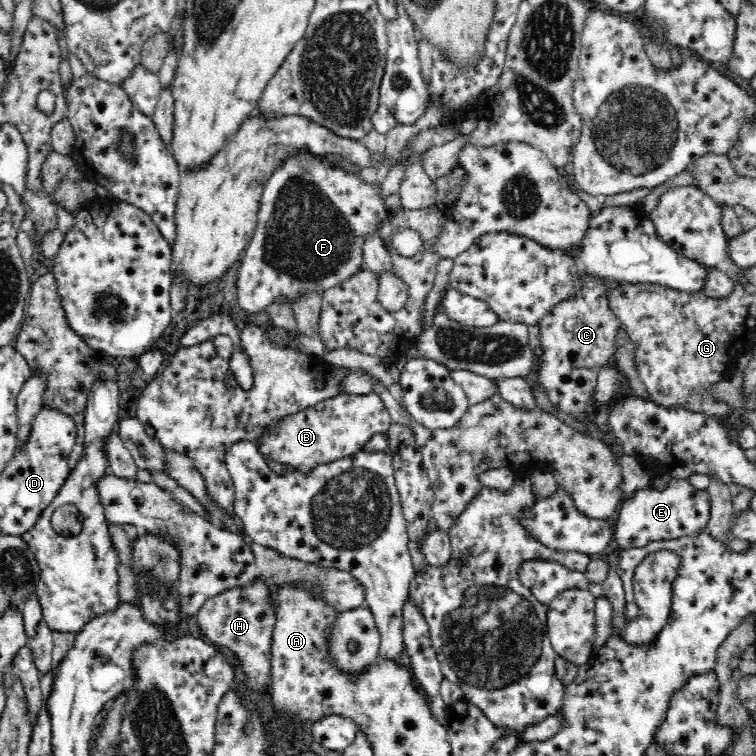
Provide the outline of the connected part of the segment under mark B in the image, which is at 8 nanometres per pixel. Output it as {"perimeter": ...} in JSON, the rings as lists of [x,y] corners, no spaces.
{"perimeter":[[[344,392],[320,402],[319,405],[284,418],[278,430],[275,431],[277,433],[267,435],[258,449],[264,456],[290,462],[296,468],[307,471],[317,462],[330,462],[332,459],[360,451],[361,446],[372,434],[387,433],[392,423],[390,412],[378,393],[350,394]]]}

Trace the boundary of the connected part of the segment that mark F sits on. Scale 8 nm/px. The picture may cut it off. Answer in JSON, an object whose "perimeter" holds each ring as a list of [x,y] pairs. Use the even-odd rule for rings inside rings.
{"perimeter":[[[300,151],[299,153],[288,155],[272,171],[272,174],[266,180],[262,196],[259,202],[257,212],[257,226],[254,236],[248,247],[243,250],[240,266],[238,266],[238,278],[236,278],[236,288],[238,289],[237,309],[239,311],[257,312],[264,317],[264,311],[270,309],[273,305],[288,305],[292,308],[297,301],[304,299],[309,293],[324,292],[340,286],[342,282],[347,282],[352,277],[365,270],[365,245],[369,237],[379,237],[382,222],[388,221],[390,215],[388,209],[384,207],[384,195],[382,194],[382,182],[370,182],[366,175],[362,178],[359,172],[350,172],[348,168],[342,168],[342,165],[336,165],[324,156],[314,154],[312,151]]]}

